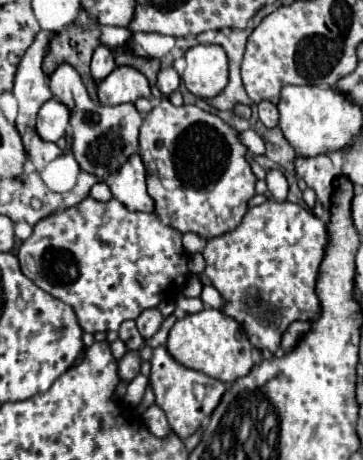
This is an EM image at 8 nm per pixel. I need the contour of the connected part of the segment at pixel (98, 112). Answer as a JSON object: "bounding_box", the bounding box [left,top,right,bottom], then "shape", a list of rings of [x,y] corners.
{"bounding_box":[50,63,142,181],"shape":[[[60,63],[50,75],[50,91],[58,101],[62,101],[70,109],[70,125],[72,125],[72,155],[78,161],[80,169],[96,175],[100,181],[108,177],[108,173],[116,171],[120,165],[128,161],[132,153],[138,151],[138,129],[142,125],[142,115],[136,111],[132,103],[116,105],[116,107],[100,107],[88,97],[88,91],[78,75],[78,71]]]}

